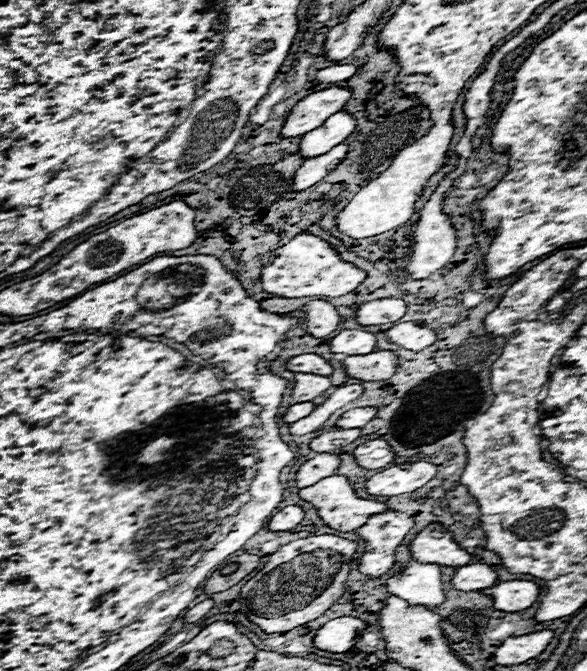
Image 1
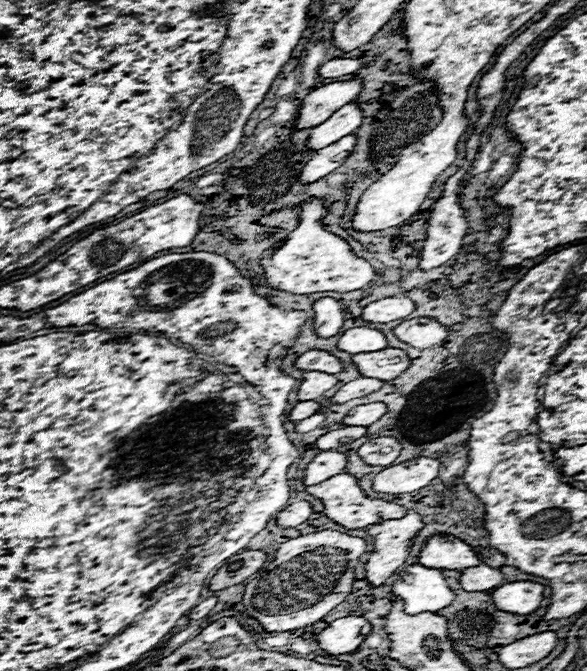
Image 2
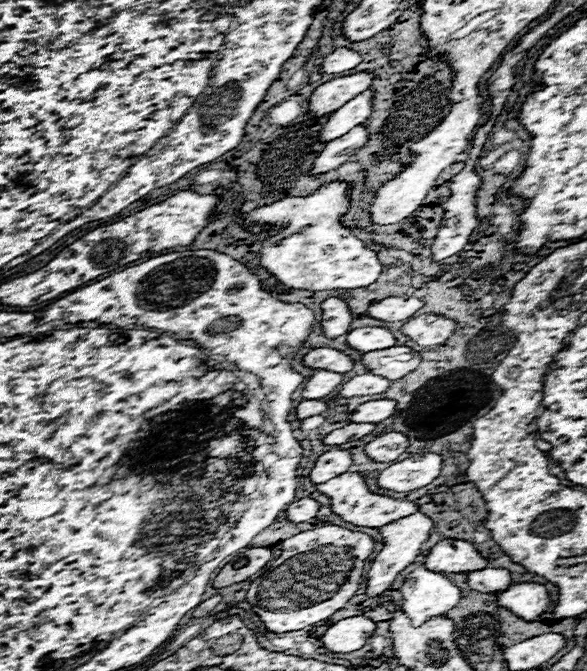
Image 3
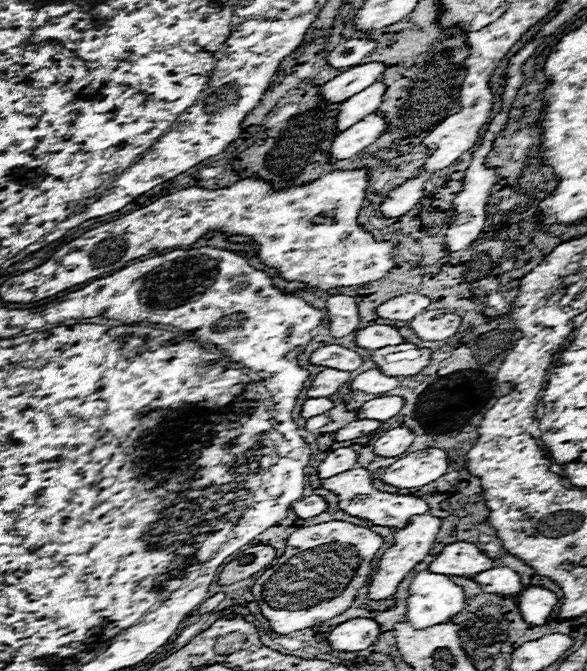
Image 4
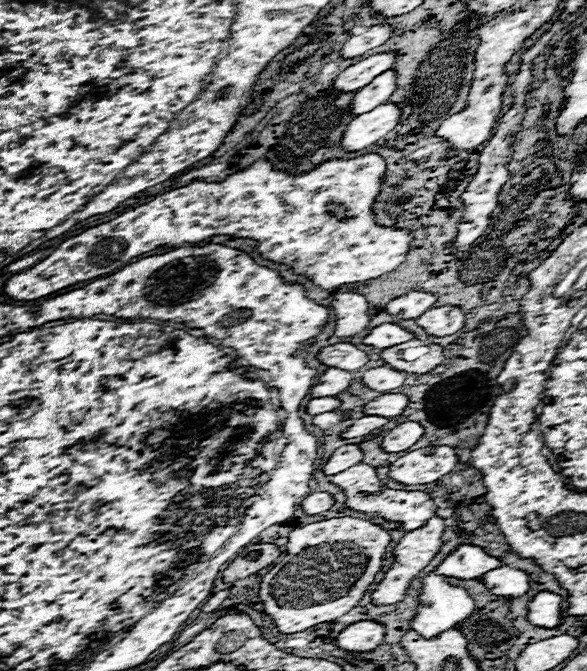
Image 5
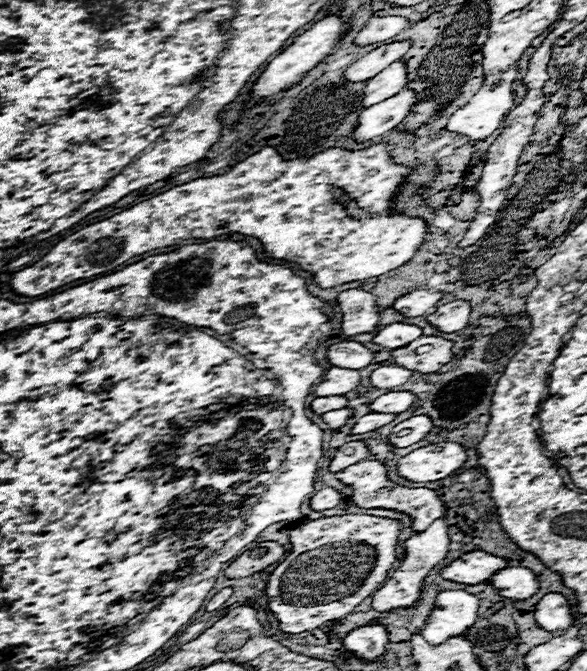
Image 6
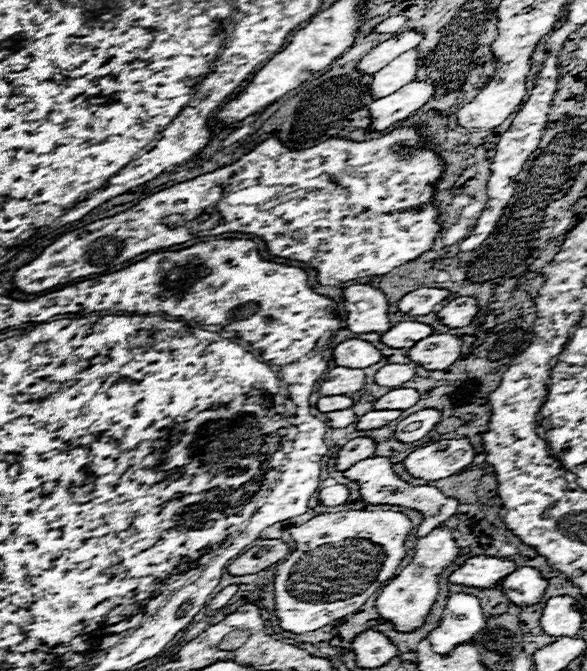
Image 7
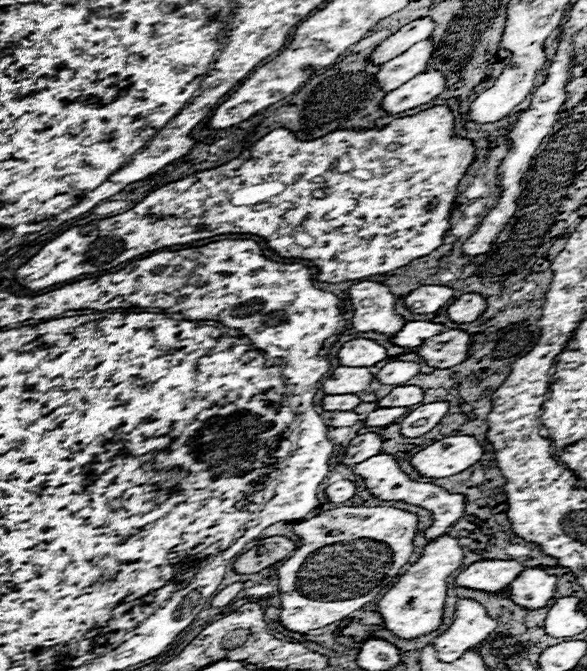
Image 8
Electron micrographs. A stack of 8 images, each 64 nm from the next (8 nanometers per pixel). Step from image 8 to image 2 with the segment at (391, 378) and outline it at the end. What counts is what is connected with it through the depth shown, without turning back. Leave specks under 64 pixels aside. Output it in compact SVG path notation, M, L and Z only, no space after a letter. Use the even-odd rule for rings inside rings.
M360 376L358 380L352 380L348 384L344 384L330 400L332 402L348 402L348 400L354 400L354 398L362 398L362 396L368 396L376 390L380 390L384 386L382 380L378 378L366 378L366 376Z

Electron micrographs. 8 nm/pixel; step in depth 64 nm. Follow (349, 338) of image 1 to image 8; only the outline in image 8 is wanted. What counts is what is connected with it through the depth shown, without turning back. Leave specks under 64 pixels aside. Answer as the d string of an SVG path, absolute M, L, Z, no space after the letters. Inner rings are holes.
M408 322L400 332L392 336L392 342L404 348L416 348L424 340L438 336L444 330L446 330L444 324L436 324L436 322Z

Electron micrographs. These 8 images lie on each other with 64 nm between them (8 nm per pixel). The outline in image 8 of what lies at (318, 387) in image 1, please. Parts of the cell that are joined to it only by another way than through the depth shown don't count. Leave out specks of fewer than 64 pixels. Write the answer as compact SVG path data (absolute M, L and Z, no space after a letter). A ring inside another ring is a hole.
M338 366L330 378L324 382L326 394L358 394L366 390L372 382L372 374L368 368L352 368L352 366Z

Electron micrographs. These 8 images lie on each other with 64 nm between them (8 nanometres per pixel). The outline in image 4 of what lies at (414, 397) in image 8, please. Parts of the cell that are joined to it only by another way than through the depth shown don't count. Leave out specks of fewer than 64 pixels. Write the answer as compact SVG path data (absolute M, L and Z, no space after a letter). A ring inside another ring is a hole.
M378 396L370 402L364 402L358 410L358 418L374 418L374 420L388 420L396 416L404 406L404 398L400 396Z

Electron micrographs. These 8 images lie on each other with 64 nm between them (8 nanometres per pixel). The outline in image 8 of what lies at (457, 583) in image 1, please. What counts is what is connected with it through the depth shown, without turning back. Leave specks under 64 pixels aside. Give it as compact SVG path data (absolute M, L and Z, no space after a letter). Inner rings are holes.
M526 568L526 572L510 584L510 600L528 610L546 608L554 600L556 582L558 578L542 568Z

